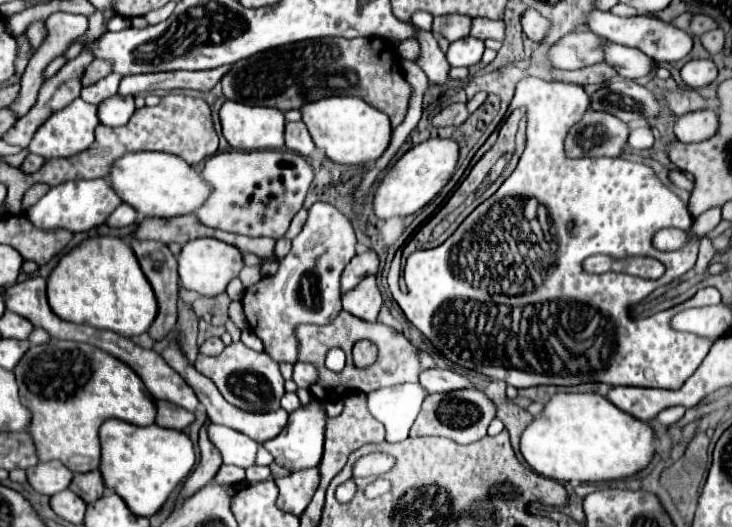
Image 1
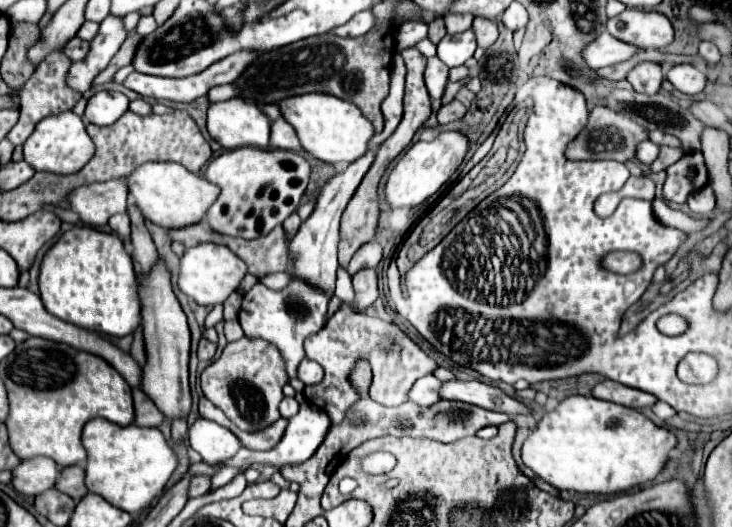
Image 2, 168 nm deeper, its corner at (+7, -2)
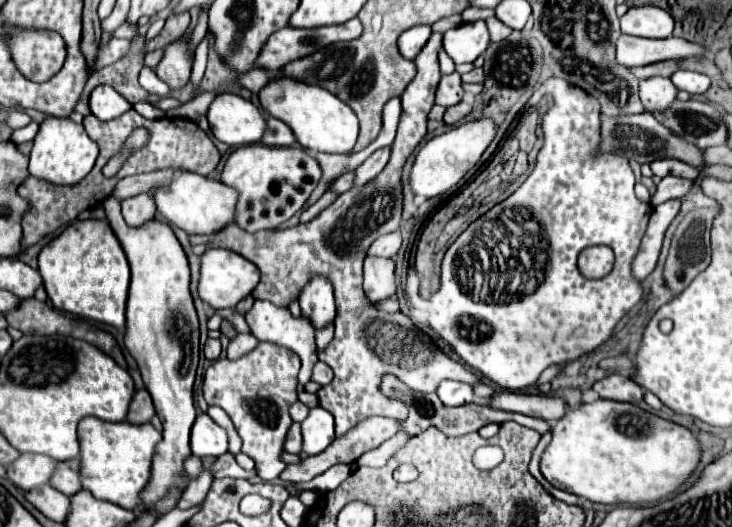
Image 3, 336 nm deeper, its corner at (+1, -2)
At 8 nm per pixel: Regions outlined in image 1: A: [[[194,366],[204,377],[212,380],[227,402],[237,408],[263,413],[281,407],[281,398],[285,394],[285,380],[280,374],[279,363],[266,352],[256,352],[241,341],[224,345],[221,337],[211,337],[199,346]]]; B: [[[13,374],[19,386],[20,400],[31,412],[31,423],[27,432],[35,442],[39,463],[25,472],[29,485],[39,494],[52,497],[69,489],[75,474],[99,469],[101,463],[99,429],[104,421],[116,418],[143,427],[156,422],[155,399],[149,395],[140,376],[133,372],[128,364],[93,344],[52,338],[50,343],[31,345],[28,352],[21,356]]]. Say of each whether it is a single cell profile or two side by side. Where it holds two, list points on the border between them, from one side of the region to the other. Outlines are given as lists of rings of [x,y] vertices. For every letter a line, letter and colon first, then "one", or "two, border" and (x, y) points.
A: two, border (226, 345), (218, 355), (199, 353)
B: two, border (39, 462), (58, 459), (74, 475)

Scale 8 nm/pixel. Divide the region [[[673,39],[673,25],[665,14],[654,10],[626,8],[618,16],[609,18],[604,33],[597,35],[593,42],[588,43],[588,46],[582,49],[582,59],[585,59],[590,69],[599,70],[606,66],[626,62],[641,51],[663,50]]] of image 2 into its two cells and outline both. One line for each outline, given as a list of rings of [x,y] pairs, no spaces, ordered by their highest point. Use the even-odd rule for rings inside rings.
[[[626,8],[609,18],[605,31],[642,51],[663,50],[674,39],[673,25],[665,14],[638,8]]]
[[[604,31],[597,35],[593,42],[588,43],[585,49],[582,49],[582,59],[585,59],[590,69],[599,70],[626,62],[641,51],[642,49],[638,49],[637,46],[628,45],[628,42],[622,42]]]

